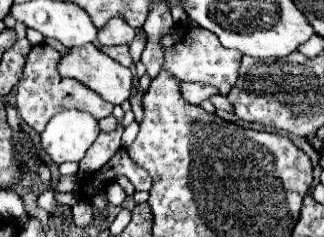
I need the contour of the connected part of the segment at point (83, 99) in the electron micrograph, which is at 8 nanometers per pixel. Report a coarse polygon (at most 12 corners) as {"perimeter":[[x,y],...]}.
{"perimeter":[[38,44],[16,84],[16,106],[36,132],[62,110],[110,116],[82,82],[62,78],[54,48]]}

